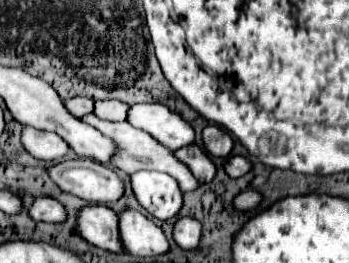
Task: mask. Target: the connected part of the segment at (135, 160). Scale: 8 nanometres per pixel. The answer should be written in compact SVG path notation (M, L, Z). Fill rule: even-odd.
M96 115L82 117L82 121L94 125L100 133L104 133L104 135L112 137L114 141L118 141L118 145L120 145L120 153L116 155L114 161L110 161L116 169L122 169L122 171L126 171L126 173L130 173L130 175L136 173L136 171L142 171L142 169L148 169L148 171L162 171L162 173L172 175L172 177L178 181L178 185L180 185L182 191L194 191L194 189L198 189L200 183L194 179L194 175L190 173L190 169L188 169L182 161L178 161L170 149L166 149L164 145L158 145L158 141L156 141L152 135L148 135L146 131L132 127L128 121L114 123L114 121L98 119Z

